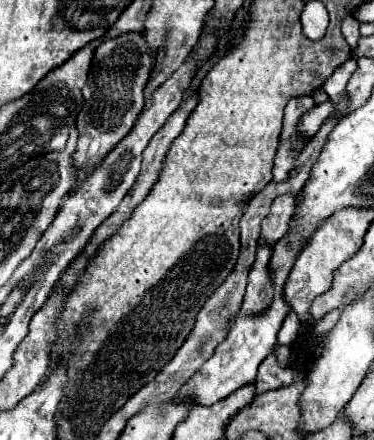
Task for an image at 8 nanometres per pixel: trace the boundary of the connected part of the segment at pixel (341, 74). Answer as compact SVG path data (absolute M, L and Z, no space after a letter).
M347 60L345 64L341 64L331 76L329 80L323 84L323 90L329 94L329 98L337 104L337 110L345 110L347 108L347 98L345 98L345 86L349 76L355 72L357 62L355 60Z

